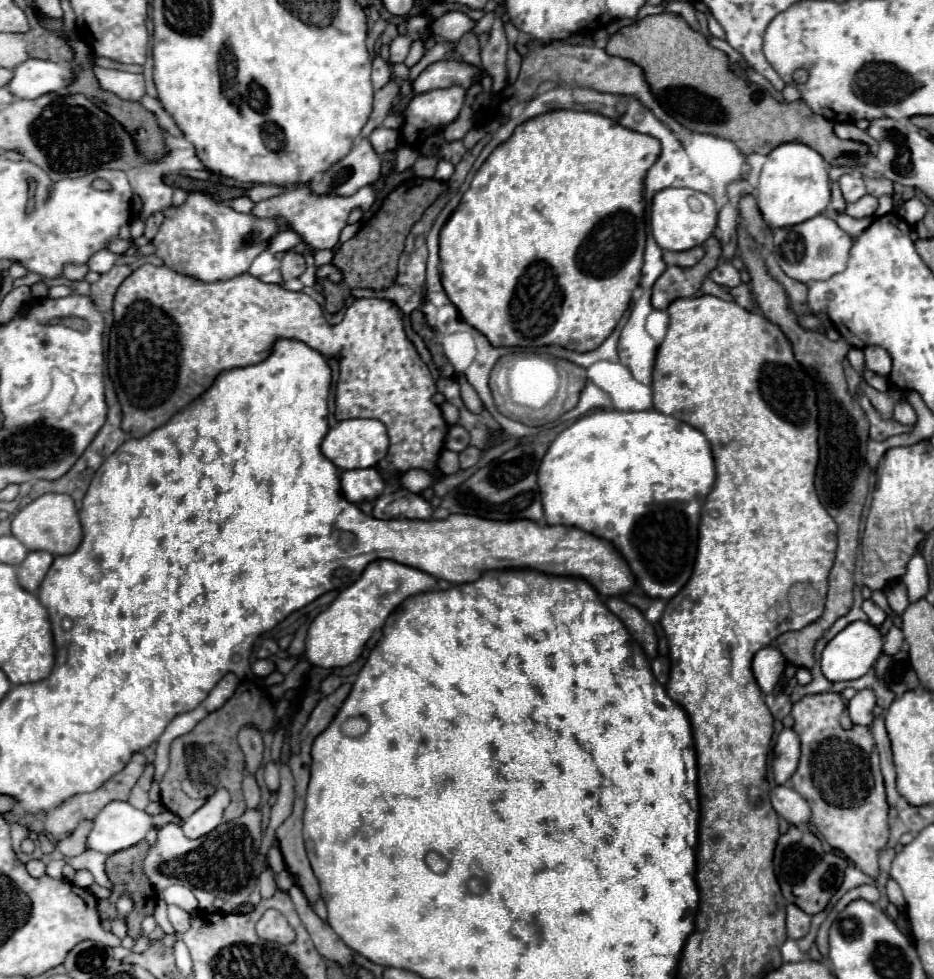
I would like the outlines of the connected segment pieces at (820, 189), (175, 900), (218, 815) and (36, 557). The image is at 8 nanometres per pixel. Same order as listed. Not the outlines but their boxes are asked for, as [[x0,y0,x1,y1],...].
[[758,143,830,227],[162,885,198,913],[182,789,230,839],[18,551,54,593]]

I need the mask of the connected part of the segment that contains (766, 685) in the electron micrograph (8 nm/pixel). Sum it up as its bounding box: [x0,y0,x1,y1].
[752,647,786,693]

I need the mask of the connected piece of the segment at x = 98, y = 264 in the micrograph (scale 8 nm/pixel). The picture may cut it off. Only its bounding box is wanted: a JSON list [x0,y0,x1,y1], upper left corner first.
[88,249,116,273]

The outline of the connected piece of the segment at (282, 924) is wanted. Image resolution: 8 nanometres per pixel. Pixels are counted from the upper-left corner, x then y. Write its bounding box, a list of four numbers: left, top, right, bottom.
[256,911,294,943]

